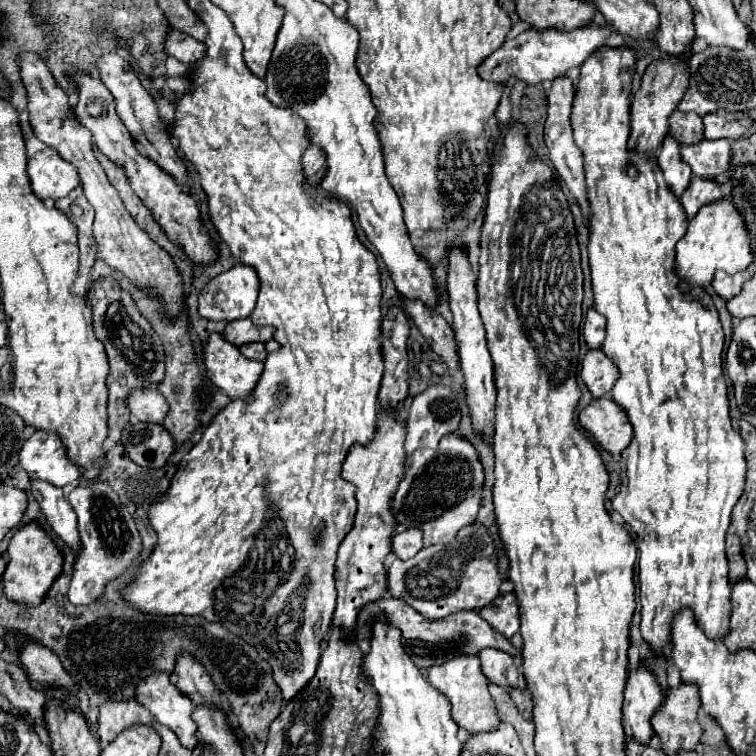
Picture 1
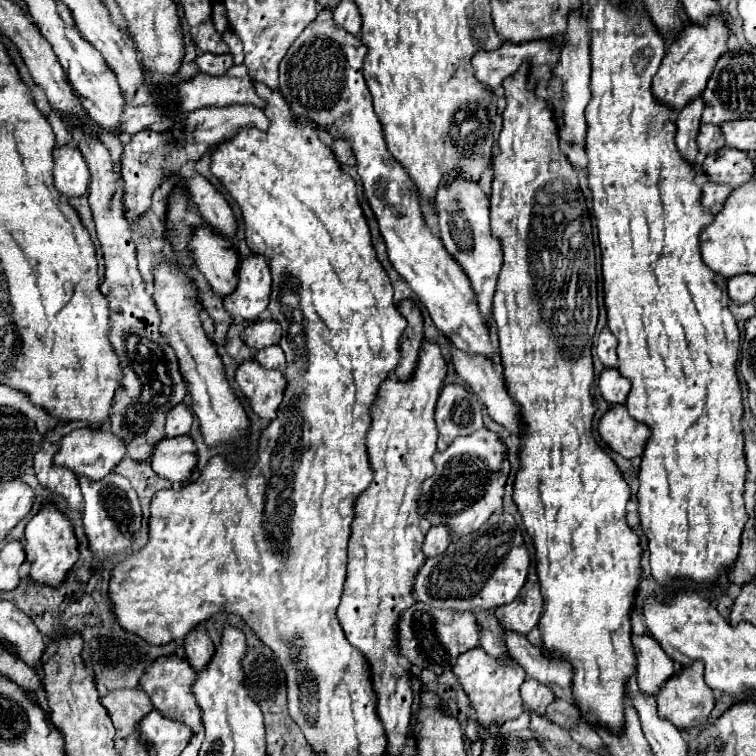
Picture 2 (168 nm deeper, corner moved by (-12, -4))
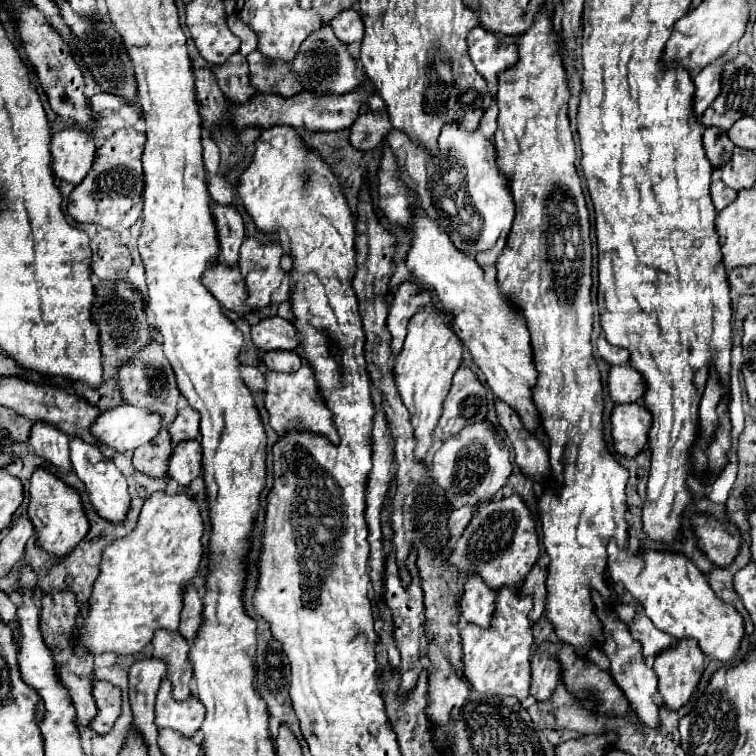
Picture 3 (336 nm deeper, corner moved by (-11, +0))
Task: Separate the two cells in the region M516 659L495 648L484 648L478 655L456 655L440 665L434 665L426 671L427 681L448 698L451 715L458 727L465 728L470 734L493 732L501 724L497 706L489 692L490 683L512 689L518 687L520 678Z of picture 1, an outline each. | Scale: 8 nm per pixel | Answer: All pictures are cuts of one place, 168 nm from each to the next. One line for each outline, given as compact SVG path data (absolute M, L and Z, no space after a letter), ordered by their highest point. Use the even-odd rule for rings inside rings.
M484 648L478 651L478 658L481 661L482 671L491 683L507 689L518 687L519 664L508 653L495 648Z
M456 655L440 665L434 665L426 671L427 681L448 698L451 715L458 727L465 728L470 734L493 732L501 724L497 706L489 692L491 680L484 674L478 655Z

